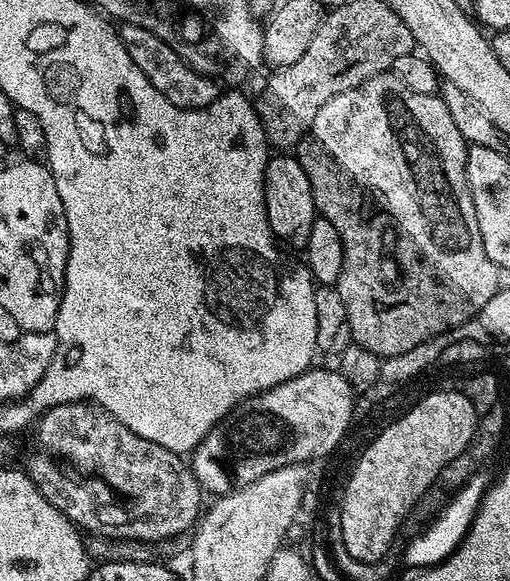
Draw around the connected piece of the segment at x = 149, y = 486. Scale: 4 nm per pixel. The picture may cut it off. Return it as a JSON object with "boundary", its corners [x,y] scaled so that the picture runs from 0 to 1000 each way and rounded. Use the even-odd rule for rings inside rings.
{"boundary":[[[175,688],[110,695],[75,718],[65,744],[67,780],[53,788],[51,799],[47,797],[47,811],[53,819],[63,823],[63,830],[78,843],[78,850],[86,850],[86,857],[94,857],[94,864],[102,864],[102,871],[110,871],[110,878],[124,881],[155,910],[167,912],[171,917],[176,914],[176,919],[214,923],[218,929],[273,929],[302,940],[312,933],[331,933],[345,923],[359,923],[386,904],[392,883],[400,874],[400,866],[396,867],[400,842],[388,833],[388,824],[369,804],[367,793],[363,799],[357,793],[363,790],[347,778],[331,778],[322,775],[322,768],[306,768],[306,761],[290,761],[290,754],[275,754],[275,747],[259,747],[259,740],[251,740],[233,723],[220,719],[220,713],[206,709],[192,695]]]}

